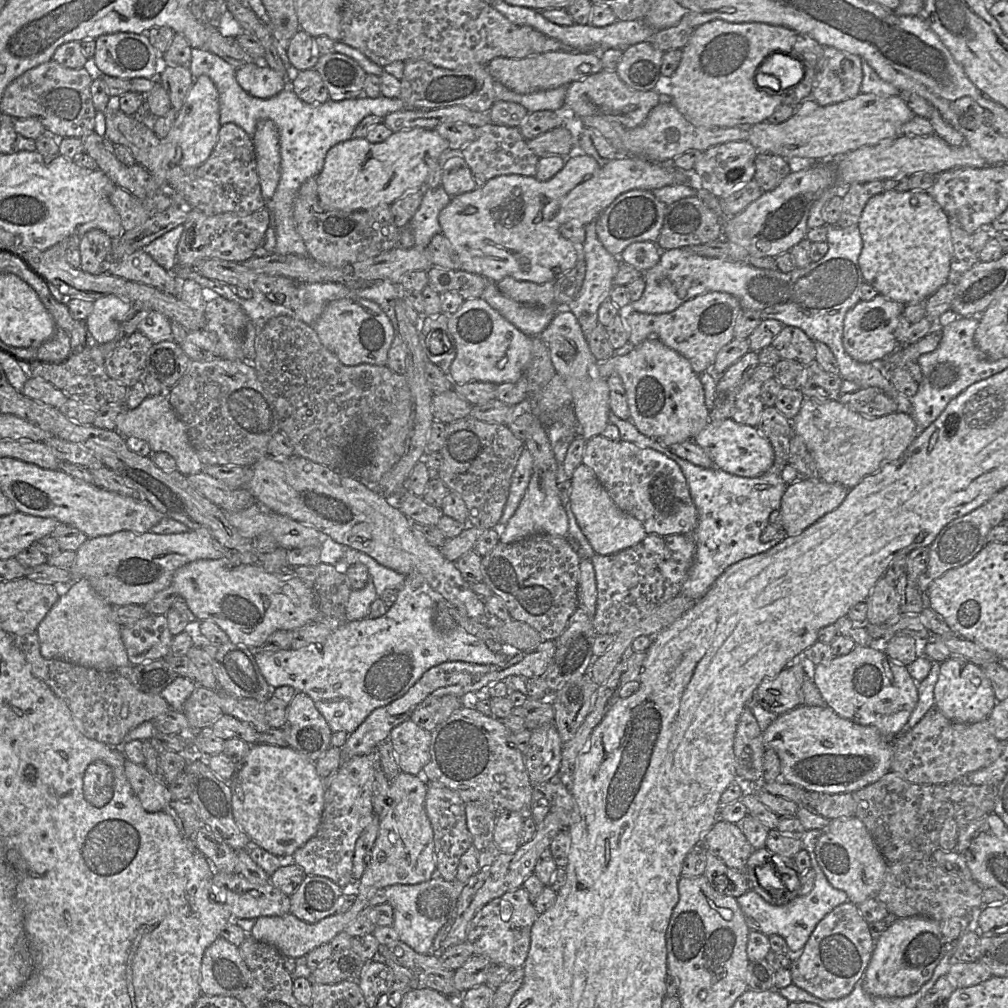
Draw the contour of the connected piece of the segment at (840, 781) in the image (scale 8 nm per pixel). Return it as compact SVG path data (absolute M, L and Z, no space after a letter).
M802 705L778 715L763 732L763 741L779 758L781 780L806 791L854 793L892 771L894 739L885 738L874 726L845 719L826 705Z

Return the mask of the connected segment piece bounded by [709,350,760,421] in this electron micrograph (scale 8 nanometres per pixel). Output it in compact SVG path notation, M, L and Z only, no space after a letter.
M748 351L731 365L716 383L713 407L709 411L709 421L732 419L735 411L735 400L740 388L753 376L759 365L758 353Z

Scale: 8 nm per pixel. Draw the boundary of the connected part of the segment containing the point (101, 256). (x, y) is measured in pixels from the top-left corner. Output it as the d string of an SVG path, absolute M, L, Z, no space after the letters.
M91 229L81 236L78 247L81 257L80 269L90 274L105 271L105 260L111 252L112 240L99 229Z

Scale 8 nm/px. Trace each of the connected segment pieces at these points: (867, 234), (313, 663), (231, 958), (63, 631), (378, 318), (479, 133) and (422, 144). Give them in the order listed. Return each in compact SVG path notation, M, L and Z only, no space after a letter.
M883 191L869 199L857 226L863 243L858 258L863 279L884 297L904 306L915 304L927 300L942 285L952 279L949 216L928 191Z
M350 547L344 548L341 567L354 564L367 567L378 597L388 588L398 590L398 596L388 611L378 618L363 618L346 622L334 630L321 644L312 644L301 649L280 650L277 652L260 650L255 652L258 667L271 688L288 685L298 692L309 695L318 711L327 721L332 732L344 731L353 733L379 707L386 706L402 697L422 675L430 668L444 662L462 661L480 665L506 663L521 651L511 645L503 644L503 653L492 652L483 640L468 633L460 625L449 632L441 632L434 625L434 613L437 596L428 588L412 589L405 584L406 575L385 567L363 552Z
M219 937L201 961L202 994L238 997L251 982L251 972L237 946Z
M74 579L62 587L59 599L36 629L41 655L97 670L130 665L121 637L122 626L115 621L113 609L114 606L102 598L88 580Z
M344 298L329 303L313 327L323 346L346 366L386 365L395 336L394 328L380 306L364 298Z
M487 124L476 127L476 138L465 145L459 153L469 166L474 178L480 184L503 175L535 177L539 157L528 147L527 140L515 127Z
M412 128L398 131L385 141L371 143L366 138L351 138L333 146L316 176L317 193L325 210L347 212L391 205L409 192L425 189L429 160L439 160L449 142L434 129Z

